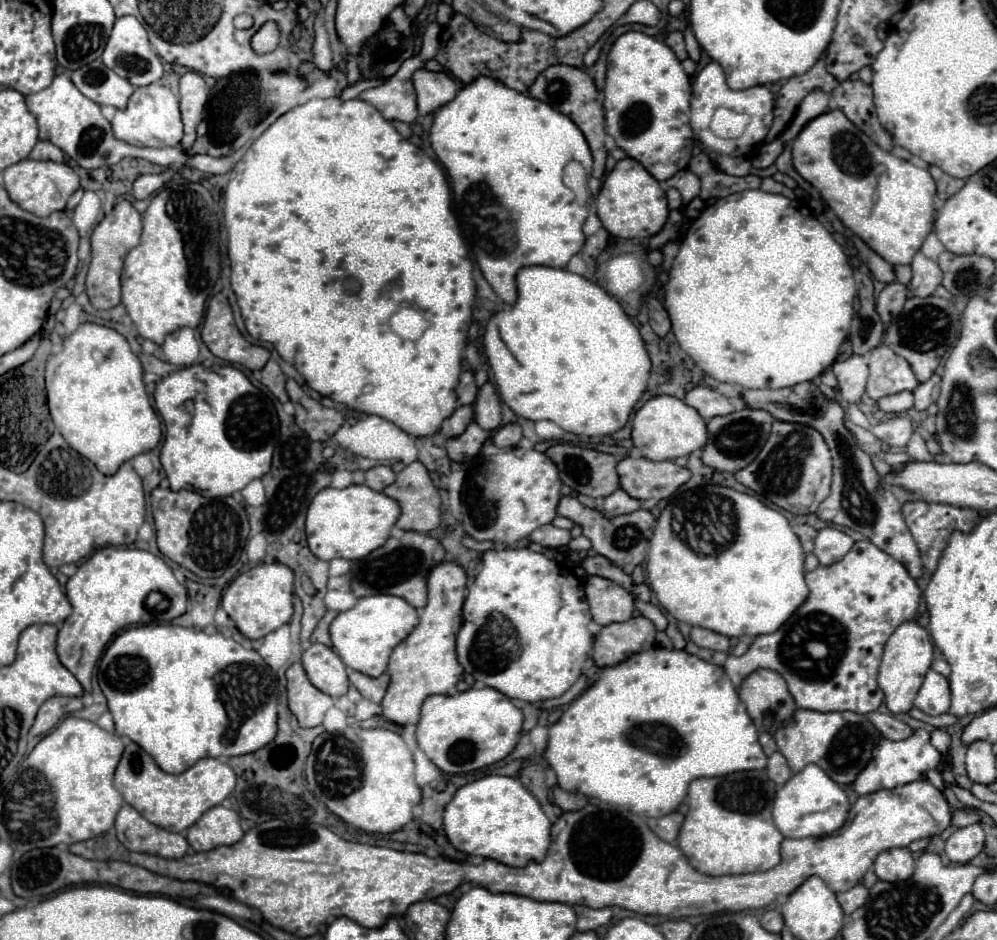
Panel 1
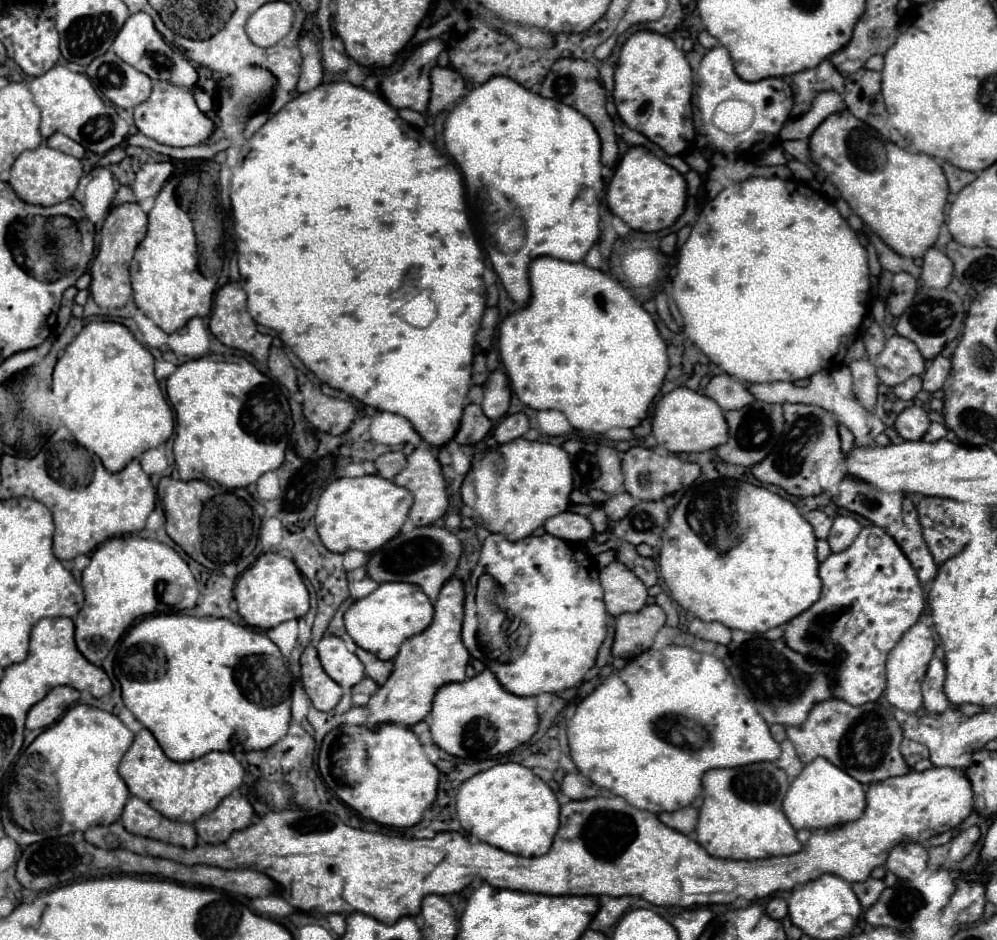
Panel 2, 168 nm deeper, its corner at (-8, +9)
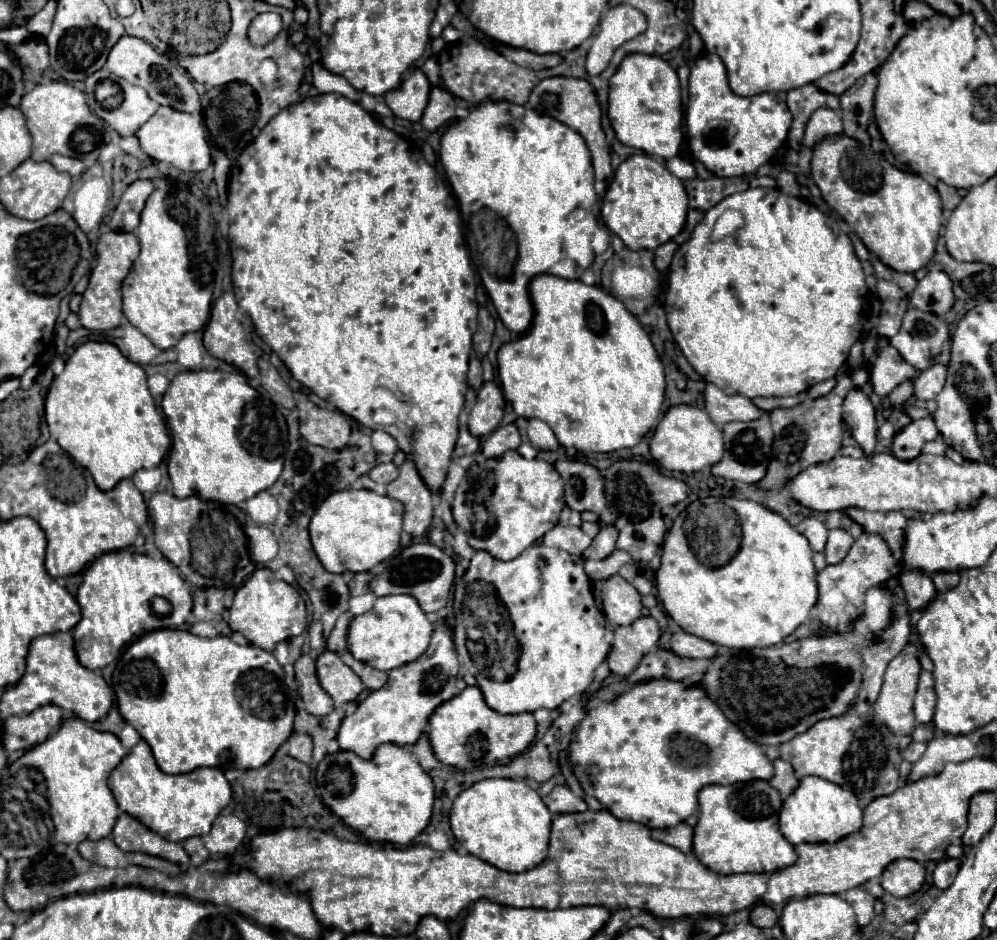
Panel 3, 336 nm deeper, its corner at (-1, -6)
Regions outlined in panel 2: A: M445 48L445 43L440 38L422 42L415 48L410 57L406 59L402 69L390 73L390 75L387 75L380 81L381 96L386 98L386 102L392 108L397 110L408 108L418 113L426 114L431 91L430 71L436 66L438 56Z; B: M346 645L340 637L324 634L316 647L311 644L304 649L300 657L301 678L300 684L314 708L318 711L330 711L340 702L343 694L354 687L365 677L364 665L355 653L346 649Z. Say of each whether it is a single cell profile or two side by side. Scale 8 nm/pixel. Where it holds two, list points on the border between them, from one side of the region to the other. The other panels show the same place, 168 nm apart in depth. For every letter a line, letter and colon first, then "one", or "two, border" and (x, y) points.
A: one
B: two, border (315, 647), (323, 670), (345, 691)

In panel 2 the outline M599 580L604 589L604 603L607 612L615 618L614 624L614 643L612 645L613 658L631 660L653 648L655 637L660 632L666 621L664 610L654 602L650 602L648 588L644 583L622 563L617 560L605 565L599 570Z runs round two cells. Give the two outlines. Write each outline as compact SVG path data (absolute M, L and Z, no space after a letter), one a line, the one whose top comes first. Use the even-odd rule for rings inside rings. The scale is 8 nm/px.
M617 560L612 561L612 563L605 565L599 570L599 580L602 589L604 589L603 599L606 610L613 618L622 613L640 611L651 601L648 595L648 588L644 586L644 583L626 565Z
M654 602L643 609L618 615L614 624L613 658L631 660L653 648L655 637L666 621L664 610Z

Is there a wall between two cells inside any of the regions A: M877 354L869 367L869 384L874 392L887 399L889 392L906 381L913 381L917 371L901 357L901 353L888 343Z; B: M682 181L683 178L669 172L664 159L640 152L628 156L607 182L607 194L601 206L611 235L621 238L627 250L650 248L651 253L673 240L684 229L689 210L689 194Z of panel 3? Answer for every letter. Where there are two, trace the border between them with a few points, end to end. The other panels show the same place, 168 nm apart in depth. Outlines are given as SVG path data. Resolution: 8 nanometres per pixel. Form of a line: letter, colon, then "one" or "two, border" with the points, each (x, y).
A: one
B: one

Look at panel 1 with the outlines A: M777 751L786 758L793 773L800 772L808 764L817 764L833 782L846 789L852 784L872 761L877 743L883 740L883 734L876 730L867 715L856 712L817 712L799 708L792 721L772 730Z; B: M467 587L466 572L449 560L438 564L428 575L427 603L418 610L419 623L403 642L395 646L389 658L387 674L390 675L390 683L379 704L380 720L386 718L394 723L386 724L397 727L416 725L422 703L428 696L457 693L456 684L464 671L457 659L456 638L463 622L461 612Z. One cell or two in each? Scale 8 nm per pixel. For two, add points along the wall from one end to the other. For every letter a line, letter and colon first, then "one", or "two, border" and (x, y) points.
A: one
B: one

